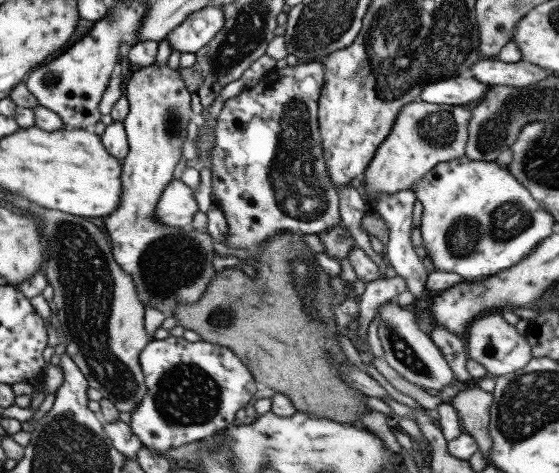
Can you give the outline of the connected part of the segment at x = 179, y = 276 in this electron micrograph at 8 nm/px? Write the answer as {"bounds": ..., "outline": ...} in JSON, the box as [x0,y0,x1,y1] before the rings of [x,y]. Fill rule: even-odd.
{"bounds":[98,63,218,317],"outline":[[[151,63],[147,67],[129,68],[129,83],[127,83],[127,101],[130,103],[129,113],[124,119],[124,127],[129,143],[129,152],[121,161],[121,187],[123,194],[119,200],[117,210],[98,220],[105,230],[117,265],[131,275],[139,301],[143,305],[149,305],[158,309],[169,317],[177,311],[179,305],[185,303],[197,303],[203,293],[207,291],[207,285],[215,277],[218,269],[213,266],[215,248],[209,234],[203,230],[194,229],[189,232],[179,227],[168,227],[158,221],[157,201],[161,193],[171,181],[177,163],[183,158],[183,143],[187,139],[187,127],[191,119],[191,95],[179,76],[178,69],[171,69],[167,64],[157,65]]]}

